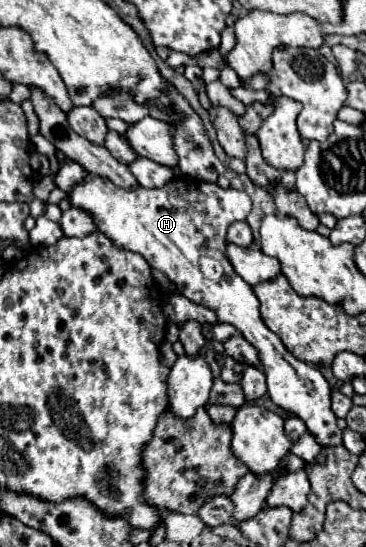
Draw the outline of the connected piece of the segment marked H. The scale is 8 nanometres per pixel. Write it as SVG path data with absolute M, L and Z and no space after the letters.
M90 176L90 180L78 184L68 198L72 200L74 206L86 210L100 232L104 232L114 244L118 244L124 250L132 250L138 252L146 258L146 262L164 272L180 290L182 296L186 296L188 300L202 304L202 306L210 306L216 310L218 320L220 322L228 322L232 326L236 326L242 336L258 348L260 352L260 362L262 362L262 370L266 374L266 382L268 382L268 394L272 398L274 404L278 404L280 408L296 414L298 418L304 420L304 424L308 426L308 430L316 436L318 444L322 446L338 446L342 444L342 430L336 426L336 416L330 410L330 386L326 382L326 378L320 374L318 368L308 366L306 362L294 358L282 344L282 340L270 332L266 328L266 324L260 318L260 302L254 296L250 284L246 284L232 268L228 258L224 256L226 250L226 232L230 228L230 224L234 224L236 220L246 220L248 212L250 212L250 198L234 188L220 188L218 184L212 182L198 182L194 178L176 178L170 180L168 184L164 184L162 188L122 188L116 184L110 184L110 180L100 178L100 176Z

